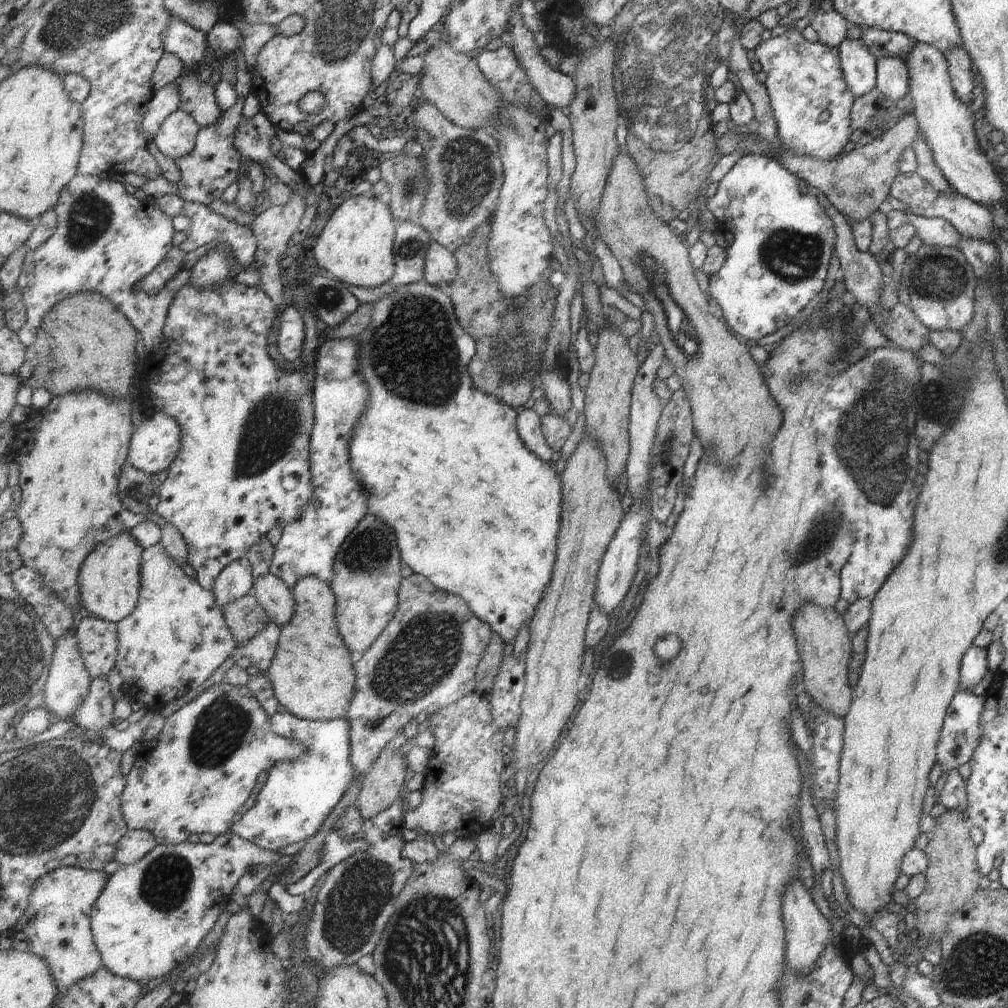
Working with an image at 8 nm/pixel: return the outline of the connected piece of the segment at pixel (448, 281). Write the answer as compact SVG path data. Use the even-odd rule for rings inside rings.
M433 240L427 256L426 282L435 287L443 288L444 286L451 286L458 279L459 260L455 253Z

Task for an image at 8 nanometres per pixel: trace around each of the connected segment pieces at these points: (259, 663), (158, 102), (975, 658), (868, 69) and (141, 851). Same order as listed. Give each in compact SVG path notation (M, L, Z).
M271 622L267 630L258 635L251 644L238 648L235 657L250 657L253 664L268 675L274 659L278 656L282 635L283 628L278 623Z
M170 83L155 94L147 118L144 119L146 135L150 141L162 130L164 121L181 108L182 101L178 83Z
M972 645L962 657L957 690L972 692L984 679L987 669L987 650Z
M846 37L838 46L841 69L854 98L877 86L877 59L860 39Z
M130 829L128 834L116 844L116 860L120 866L133 865L146 858L159 845L154 832Z

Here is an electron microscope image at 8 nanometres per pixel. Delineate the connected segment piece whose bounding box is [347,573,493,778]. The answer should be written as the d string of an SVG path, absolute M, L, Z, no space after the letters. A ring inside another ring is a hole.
M415 573L404 579L400 598L400 612L396 614L396 620L369 651L356 658L359 680L355 700L347 714L352 727L355 778L368 774L379 756L392 746L398 732L422 712L431 714L472 694L476 690L478 666L482 664L484 654L492 644L493 626L484 622L463 596L437 587L427 576Z

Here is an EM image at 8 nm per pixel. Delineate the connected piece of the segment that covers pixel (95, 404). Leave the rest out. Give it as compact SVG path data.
M134 386L134 394L122 400L108 398L108 395L96 389L70 392L53 397L51 403L43 409L31 407L29 417L14 426L15 436L9 453L21 470L19 488L22 489L23 500L17 511L26 531L18 548L25 564L40 571L46 584L74 610L78 610L79 614L84 612L82 607L76 606L82 598L80 573L88 556L99 544L123 532L132 533L136 527L149 521L147 515L137 515L127 509L119 487L135 436L132 404L140 394L140 386Z

